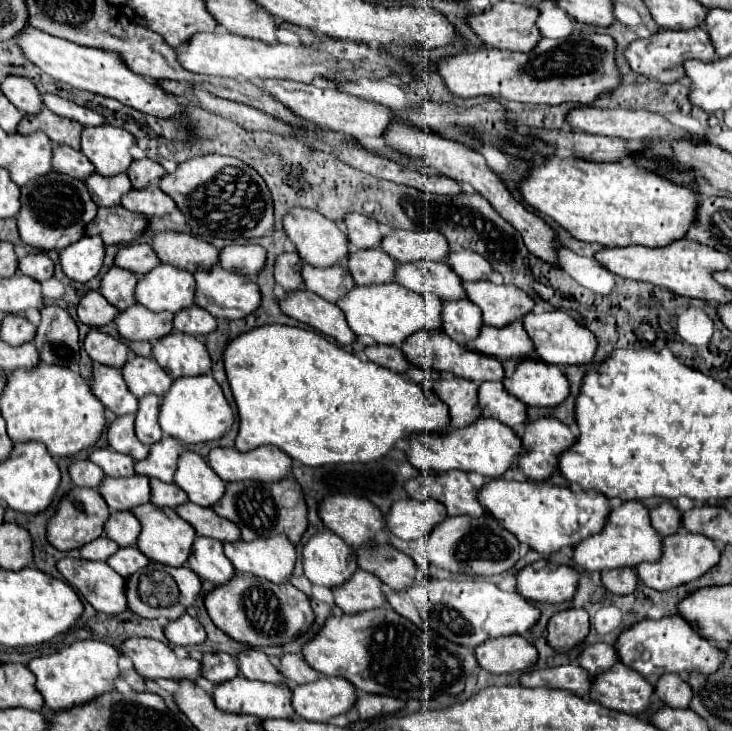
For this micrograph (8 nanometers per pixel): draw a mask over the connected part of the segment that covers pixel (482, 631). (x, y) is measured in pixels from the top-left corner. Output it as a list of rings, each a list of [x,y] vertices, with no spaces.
[[[426,579],[424,583],[412,585],[406,591],[386,593],[388,603],[396,613],[410,619],[422,629],[434,629],[446,639],[478,647],[480,643],[504,635],[524,635],[540,619],[540,609],[526,601],[518,593],[506,593],[488,581],[448,581],[448,579]]]

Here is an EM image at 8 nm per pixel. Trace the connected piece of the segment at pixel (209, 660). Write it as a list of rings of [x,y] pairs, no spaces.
[[[204,653],[202,659],[202,677],[212,683],[224,683],[238,677],[238,663],[228,653]]]

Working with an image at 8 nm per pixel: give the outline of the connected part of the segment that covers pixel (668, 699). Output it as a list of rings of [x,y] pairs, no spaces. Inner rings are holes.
[[[662,675],[656,685],[656,695],[674,709],[688,709],[690,699],[692,699],[692,691],[690,691],[690,683],[686,683],[682,677],[678,675]]]

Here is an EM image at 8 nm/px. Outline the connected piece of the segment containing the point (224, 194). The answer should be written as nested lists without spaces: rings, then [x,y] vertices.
[[[204,155],[188,159],[160,181],[160,189],[174,199],[190,231],[200,239],[252,239],[274,229],[274,203],[266,181],[236,157]]]

